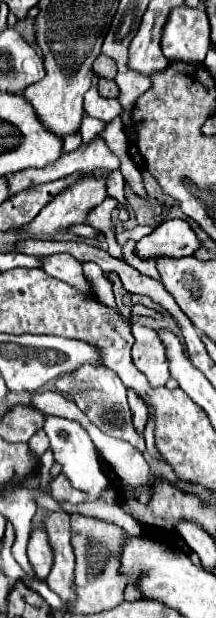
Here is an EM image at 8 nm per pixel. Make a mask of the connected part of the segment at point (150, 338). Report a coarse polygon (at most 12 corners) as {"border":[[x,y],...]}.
{"border":[[131,327],[133,363],[151,387],[169,379],[165,349],[149,327]]}

